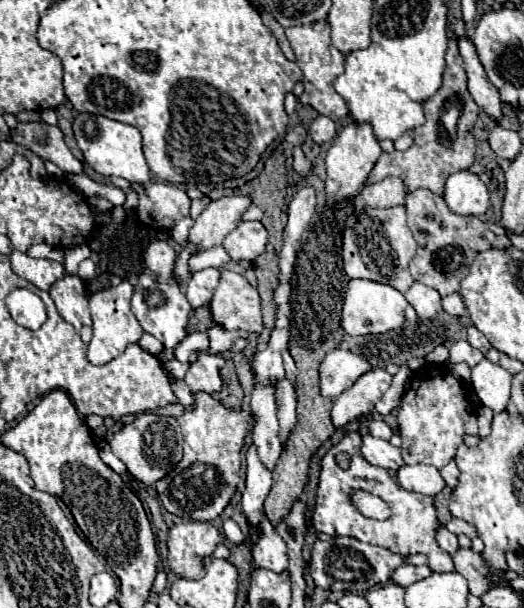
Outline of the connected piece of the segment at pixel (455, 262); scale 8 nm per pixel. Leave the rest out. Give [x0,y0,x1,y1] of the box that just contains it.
[404,190,496,296]

